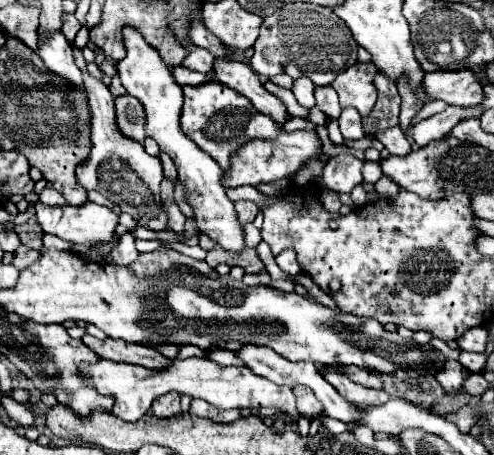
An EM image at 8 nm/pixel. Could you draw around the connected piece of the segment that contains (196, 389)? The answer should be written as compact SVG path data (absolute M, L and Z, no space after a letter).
M99 359L95 363L81 363L79 375L83 383L93 385L101 395L109 395L115 399L113 415L127 422L141 419L153 399L177 391L191 399L205 399L209 405L217 409L263 409L277 407L283 415L291 419L299 419L295 407L295 395L291 387L277 385L265 377L255 375L247 367L221 367L211 359L171 359L165 371L149 371L147 367L137 367L129 363L113 363L109 359Z

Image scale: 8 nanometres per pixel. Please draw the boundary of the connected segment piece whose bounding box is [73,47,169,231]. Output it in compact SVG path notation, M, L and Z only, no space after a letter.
M73 47L73 57L77 67L83 73L83 85L87 87L87 101L91 109L91 151L85 161L77 165L77 181L85 189L95 189L105 195L109 201L117 203L125 213L129 213L139 227L147 229L167 229L167 215L161 207L159 199L159 183L163 179L163 167L157 157L145 153L143 145L123 137L115 125L115 105L113 95L101 79L95 79L87 71L87 61L83 59L83 51Z

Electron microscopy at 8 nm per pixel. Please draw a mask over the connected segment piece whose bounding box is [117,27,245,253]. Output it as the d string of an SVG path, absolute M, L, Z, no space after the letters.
M123 27L123 43L125 43L127 55L117 63L117 75L123 87L127 89L127 93L135 95L145 107L147 137L153 137L159 149L169 153L171 159L175 161L177 175L187 187L187 203L193 207L199 231L211 237L223 249L241 253L245 249L245 233L243 233L243 227L239 225L237 211L229 201L225 187L221 183L223 169L205 151L201 151L179 127L179 115L183 105L181 85L173 79L173 73L169 65L163 63L159 51L149 43L145 43L139 31L133 31L133 27Z

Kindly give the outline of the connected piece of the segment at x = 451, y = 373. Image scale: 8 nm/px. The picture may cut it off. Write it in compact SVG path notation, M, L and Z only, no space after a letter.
M447 359L443 363L441 369L435 371L435 379L439 381L439 385L445 389L445 391L459 391L463 381L465 381L465 371L463 371L463 365L459 361L451 361Z

